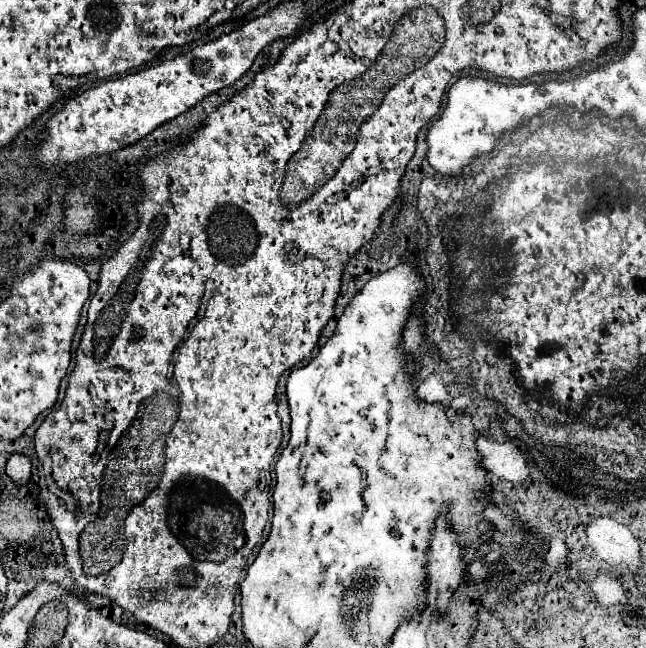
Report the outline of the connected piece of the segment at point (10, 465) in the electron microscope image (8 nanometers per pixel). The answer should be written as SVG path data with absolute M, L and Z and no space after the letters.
M22 454L10 456L8 462L6 462L6 474L16 484L28 484L30 482L30 476L32 476L30 458L28 456L22 456Z

